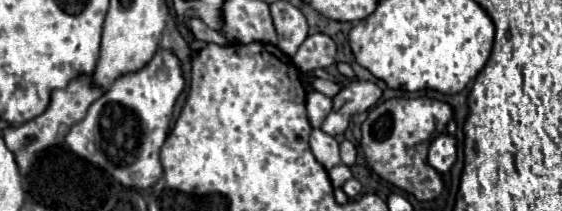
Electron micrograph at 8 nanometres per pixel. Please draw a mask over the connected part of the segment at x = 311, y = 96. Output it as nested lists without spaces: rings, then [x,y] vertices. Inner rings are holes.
[[[309,92],[307,94],[307,116],[313,128],[319,128],[323,124],[323,118],[331,112],[331,98],[321,92]]]

